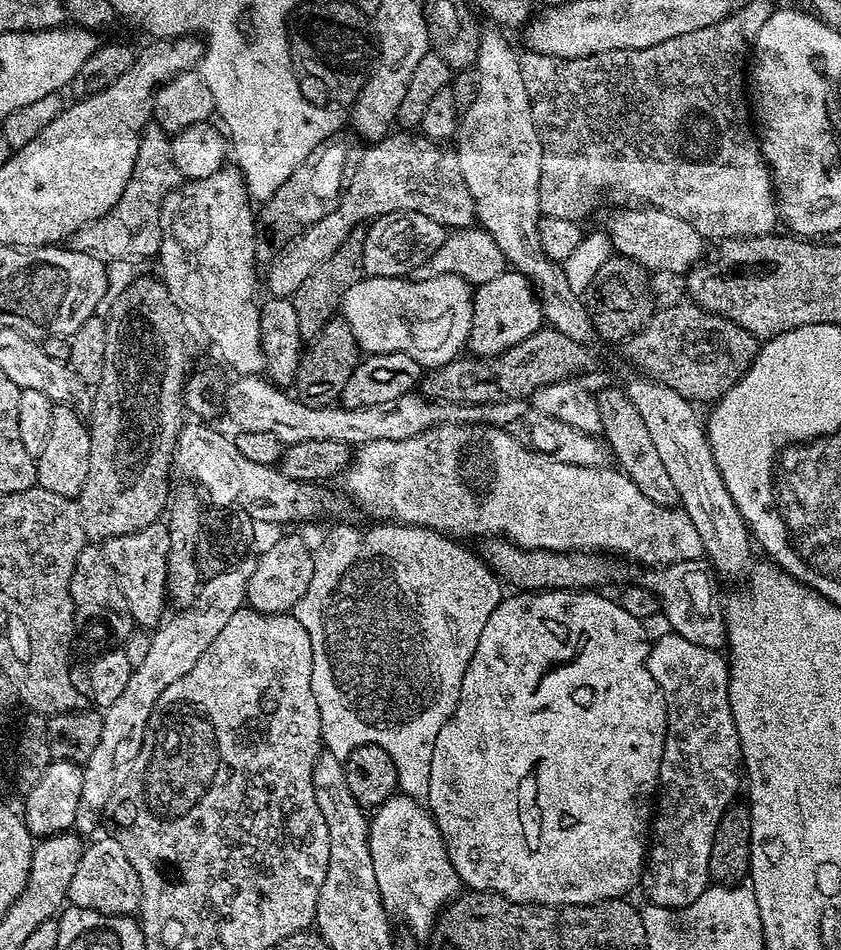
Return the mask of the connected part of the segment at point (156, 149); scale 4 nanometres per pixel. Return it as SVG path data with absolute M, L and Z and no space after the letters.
M148 123L142 130L142 138L138 144L138 158L134 162L130 182L126 182L126 190L122 190L122 198L118 198L116 205L105 216L78 229L70 237L71 247L78 249L79 252L89 252L91 256L107 258L109 261L124 259L132 262L136 260L135 256L159 257L162 242L162 222L160 221L162 202L166 194L170 194L180 183L182 183L182 177L178 166L174 166L172 161L172 142L169 133L164 132L158 123Z

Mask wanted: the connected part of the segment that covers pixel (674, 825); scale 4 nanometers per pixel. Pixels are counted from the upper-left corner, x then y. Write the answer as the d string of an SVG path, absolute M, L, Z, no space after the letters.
M676 632L666 634L666 638L658 638L651 641L648 649L648 669L650 674L654 674L654 682L664 695L666 702L666 714L668 715L668 729L664 739L664 749L662 750L662 762L660 763L660 783L658 785L658 799L654 804L654 819L650 824L650 847L644 866L644 875L642 877L642 889L648 897L647 903L656 904L659 908L670 908L679 910L690 906L699 898L710 886L710 850L714 846L716 831L720 826L720 819L724 817L726 809L731 808L736 796L742 792L742 761L740 759L740 739L738 730L734 726L734 714L730 710L730 698L728 697L728 661L717 649L698 646L695 642L689 642L687 638L682 638Z

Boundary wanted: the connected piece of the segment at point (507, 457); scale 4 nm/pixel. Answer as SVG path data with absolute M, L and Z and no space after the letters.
M442 424L439 428L431 428L405 440L379 440L359 445L355 449L352 463L342 473L343 480L345 488L343 491L349 497L352 495L357 504L368 515L373 516L373 521L376 522L415 524L418 528L433 528L435 532L443 532L452 538L503 536L505 540L512 540L519 548L537 548L547 552L603 552L615 554L617 557L629 556L630 559L644 564L643 566L663 566L683 560L700 560L704 556L702 538L698 536L694 522L690 520L682 507L667 508L655 504L650 498L646 498L646 494L642 494L642 490L638 490L638 486L629 476L625 476L615 467L587 468L586 466L570 466L566 462L558 462L552 456L543 456L540 452L530 450L522 442L510 438L510 434L506 434L506 430L498 430L489 424Z

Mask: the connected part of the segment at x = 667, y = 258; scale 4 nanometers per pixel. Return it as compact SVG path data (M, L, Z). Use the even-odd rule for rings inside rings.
M628 206L616 213L606 230L613 249L621 256L636 260L651 273L681 274L693 270L704 259L707 243L694 226L669 211L651 206Z

